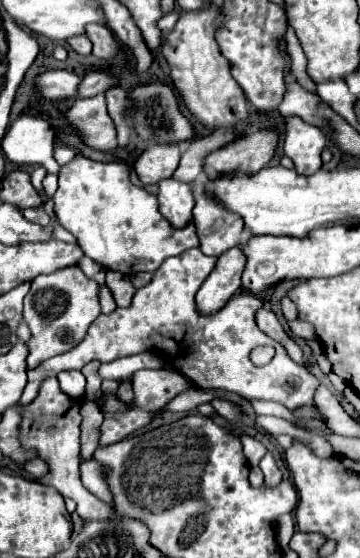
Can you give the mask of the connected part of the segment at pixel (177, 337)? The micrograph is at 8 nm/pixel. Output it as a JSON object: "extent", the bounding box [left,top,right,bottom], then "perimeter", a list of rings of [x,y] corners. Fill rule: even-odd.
{"extent":[18,248,318,410],"perimeter":[[[190,248],[182,252],[182,256],[172,256],[166,260],[154,274],[152,282],[136,290],[128,308],[116,308],[112,314],[100,314],[74,350],[54,356],[42,362],[38,368],[28,370],[28,384],[22,398],[18,400],[18,406],[30,404],[30,400],[36,398],[38,384],[46,376],[56,376],[62,370],[82,370],[82,366],[90,360],[112,362],[116,358],[146,350],[158,352],[168,366],[176,368],[176,372],[184,374],[198,388],[222,388],[244,398],[274,400],[284,404],[288,410],[312,404],[318,380],[304,366],[292,362],[288,352],[276,340],[270,340],[256,328],[254,316],[262,308],[262,300],[242,292],[234,295],[216,314],[198,316],[194,296],[206,276],[214,270],[216,262],[218,260],[214,256],[206,256],[200,248]],[[136,344],[140,348],[136,348]],[[264,344],[274,346],[276,356],[266,366],[254,366],[250,362],[250,352]]]}

